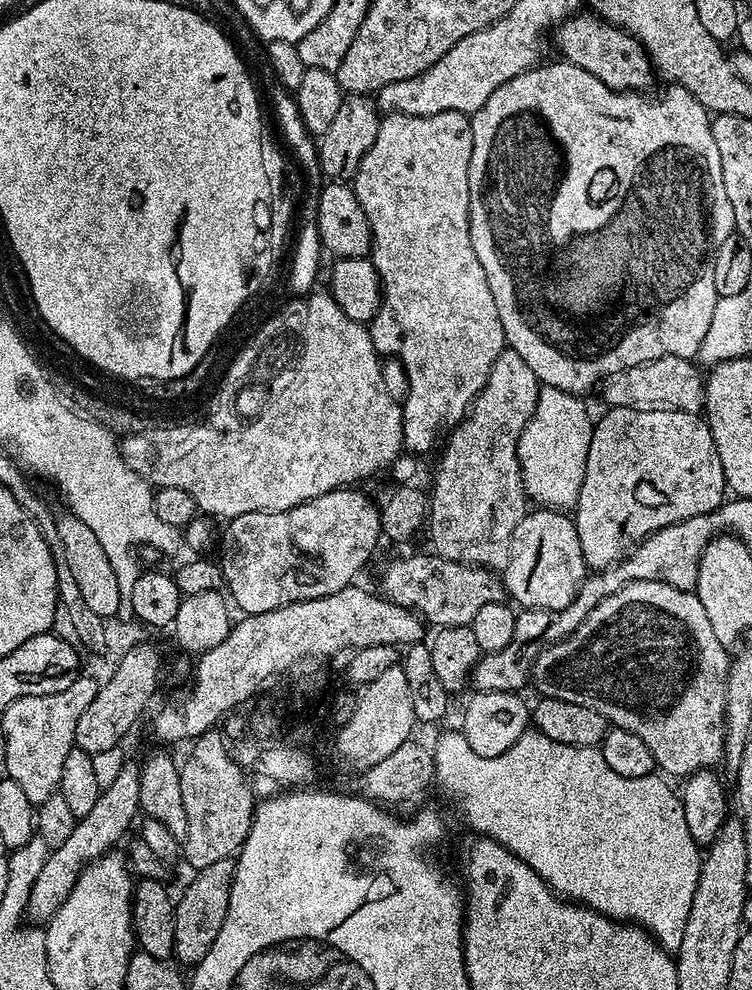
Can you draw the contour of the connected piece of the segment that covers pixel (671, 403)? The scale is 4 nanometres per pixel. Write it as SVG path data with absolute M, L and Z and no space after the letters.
M663 356L651 360L649 364L639 364L627 368L625 372L615 372L602 384L605 405L634 410L678 410L699 413L704 407L705 377L702 372L700 376L694 365L692 360Z

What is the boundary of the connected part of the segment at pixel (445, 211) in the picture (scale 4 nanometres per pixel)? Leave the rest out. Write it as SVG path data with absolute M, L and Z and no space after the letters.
M389 112L378 126L378 138L374 138L374 146L366 150L362 162L354 177L354 191L362 210L368 219L372 231L370 259L380 279L382 299L376 316L370 321L372 341L381 357L397 356L404 372L408 375L408 397L402 400L404 414L403 447L409 453L428 452L436 444L436 439L445 430L451 430L468 415L476 396L488 384L488 375L494 362L505 351L506 341L502 330L502 318L498 318L498 306L494 306L494 294L490 294L490 286L486 282L486 270L482 270L482 262L478 262L478 254L474 254L474 246L470 242L470 154L472 153L472 121L460 112L444 112L428 117L406 116L400 112Z

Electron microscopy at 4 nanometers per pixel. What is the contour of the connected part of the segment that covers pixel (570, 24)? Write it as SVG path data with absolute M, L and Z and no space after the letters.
M573 14L561 20L556 32L556 48L567 63L581 68L589 77L592 76L605 88L621 94L629 90L644 90L652 80L654 65L643 45L620 26L610 24L599 15L580 16Z

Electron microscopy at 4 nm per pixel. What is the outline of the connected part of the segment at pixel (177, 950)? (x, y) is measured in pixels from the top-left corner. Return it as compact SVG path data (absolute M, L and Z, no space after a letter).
M229 858L222 862L214 862L214 866L206 866L195 873L196 876L188 884L188 889L175 901L176 917L174 918L174 956L184 964L195 966L210 954L214 946L214 938L218 938L218 930L222 930L222 922L228 917L230 906L230 890L236 881L236 860Z

